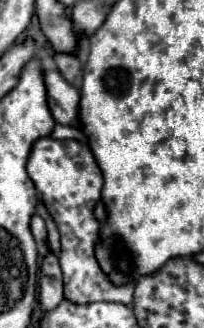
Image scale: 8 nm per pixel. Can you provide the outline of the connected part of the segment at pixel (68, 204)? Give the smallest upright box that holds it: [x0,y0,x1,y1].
[27,136,133,306]

